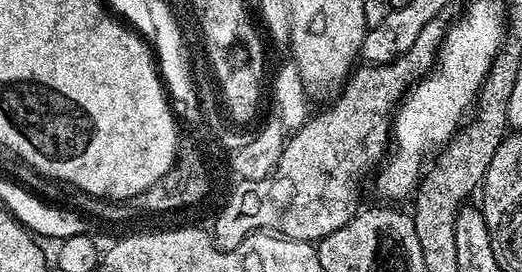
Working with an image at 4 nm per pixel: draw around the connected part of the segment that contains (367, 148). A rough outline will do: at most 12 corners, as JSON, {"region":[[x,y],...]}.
{"region":[[448,23],[359,66],[263,179],[229,192],[212,238],[317,244],[358,214],[398,104]]}

